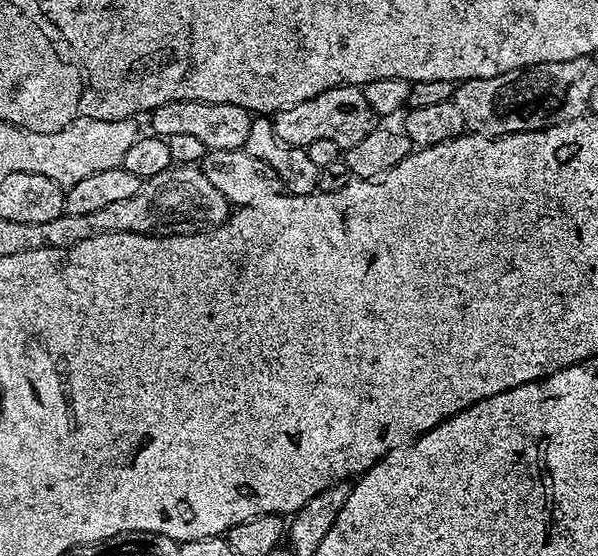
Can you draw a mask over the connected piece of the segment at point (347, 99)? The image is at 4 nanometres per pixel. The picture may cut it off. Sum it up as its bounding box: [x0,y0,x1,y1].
[272,85,374,149]

